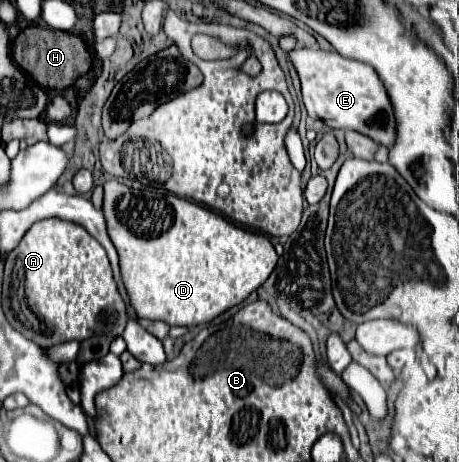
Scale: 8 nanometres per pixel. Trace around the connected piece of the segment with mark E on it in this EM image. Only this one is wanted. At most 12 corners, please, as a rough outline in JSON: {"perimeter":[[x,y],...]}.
{"perimeter":[[334,51],[288,53],[304,105],[334,131],[396,143],[374,67]]}

